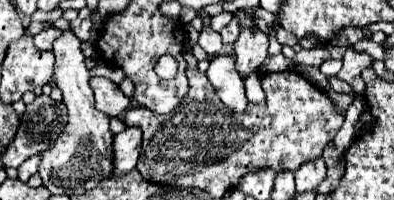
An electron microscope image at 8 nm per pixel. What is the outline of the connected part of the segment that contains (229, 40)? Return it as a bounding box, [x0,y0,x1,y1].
[221,18,241,47]

